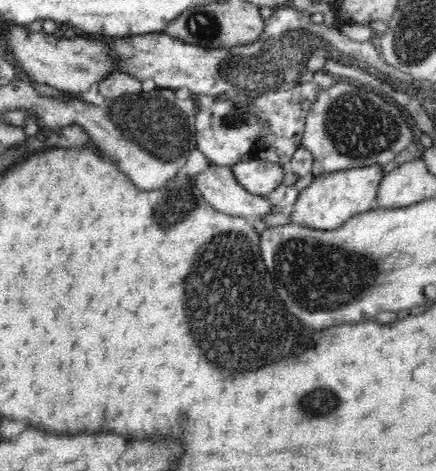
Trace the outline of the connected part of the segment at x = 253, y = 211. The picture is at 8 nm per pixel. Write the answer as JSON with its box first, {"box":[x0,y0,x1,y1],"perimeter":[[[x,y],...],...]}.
{"box":[189,166,273,221],"perimeter":[[[210,166],[189,176],[190,181],[200,189],[205,202],[224,214],[253,221],[273,213],[273,205],[266,197],[249,193],[236,181],[232,167]]]}

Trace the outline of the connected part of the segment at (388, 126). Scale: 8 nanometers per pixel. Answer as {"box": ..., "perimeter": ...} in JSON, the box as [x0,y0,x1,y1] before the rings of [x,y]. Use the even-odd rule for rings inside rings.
{"box":[302,82,412,176],"perimeter":[[[336,82],[320,92],[305,120],[302,146],[312,153],[314,176],[372,165],[393,165],[396,156],[412,143],[412,124],[396,103],[370,88]]]}

